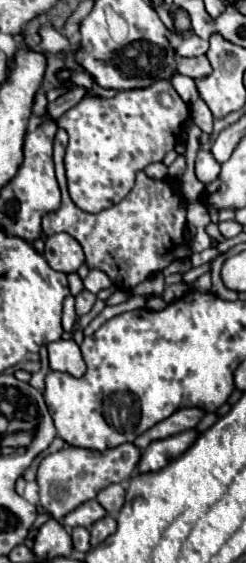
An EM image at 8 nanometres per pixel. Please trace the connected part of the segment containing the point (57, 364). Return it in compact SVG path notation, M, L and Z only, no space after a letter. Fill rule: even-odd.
M59 339L47 345L49 351L49 367L51 371L69 373L73 377L85 375L85 361L81 357L79 345L73 339Z

